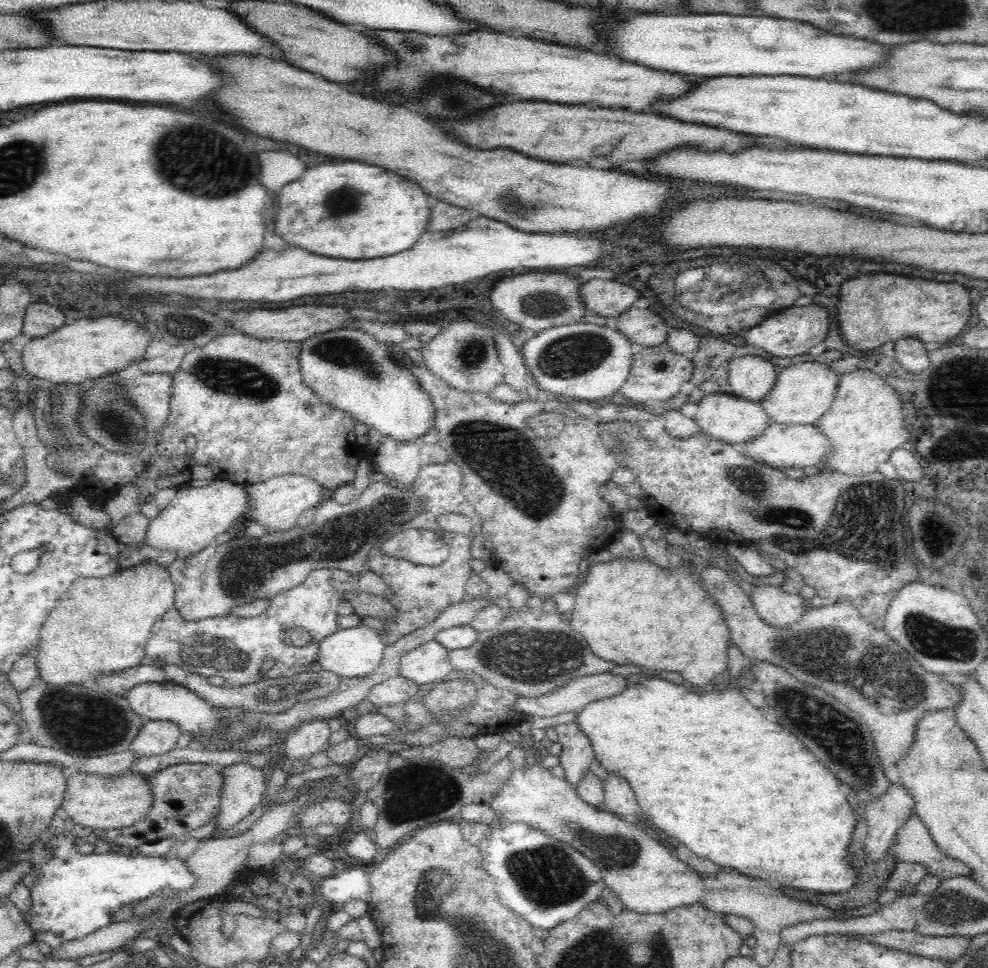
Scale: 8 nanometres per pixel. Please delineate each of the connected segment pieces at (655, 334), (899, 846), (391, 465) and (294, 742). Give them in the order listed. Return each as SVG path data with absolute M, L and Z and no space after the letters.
M647 308L625 310L616 317L616 329L636 348L653 347L665 343L671 327L660 314Z
M915 813L910 814L908 818L904 826L896 830L896 836L885 853L886 856L897 857L896 862L916 861L926 865L932 875L941 879L960 875L972 879L972 868L940 851L926 825L916 818Z
M369 428L368 434L370 438L377 438L379 445L377 446L376 454L376 470L384 473L392 482L402 484L404 487L408 487L413 484L414 480L418 478L418 472L423 466L433 464L444 464L449 461L448 451L444 448L440 437L438 437L438 431L434 428L429 430L420 436L418 440L412 440L412 442L400 442L399 440L392 440L389 436L386 436L373 428Z
M314 719L298 724L285 738L282 747L289 759L308 760L326 749L330 736L327 719Z

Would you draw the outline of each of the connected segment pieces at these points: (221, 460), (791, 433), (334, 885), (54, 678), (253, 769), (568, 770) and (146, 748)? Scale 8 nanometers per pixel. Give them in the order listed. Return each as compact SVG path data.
M232 333L218 336L211 340L206 346L193 348L186 351L181 365L172 375L172 386L170 391L169 409L170 412L166 417L165 423L160 427L161 433L156 445L157 451L168 458L176 456L186 456L189 450L184 444L183 438L188 435L196 437L197 444L202 450L202 464L215 469L216 478L224 478L236 483L254 484L264 482L272 477L300 473L300 475L308 476L322 487L331 491L337 487L352 482L355 478L356 470L362 468L360 462L363 460L362 445L356 441L356 432L354 426L356 421L351 415L338 410L328 404L323 404L316 396L316 393L304 382L302 373L300 372L300 343L294 341L285 341L278 339L259 339L242 333Z
M772 423L765 428L762 435L756 436L754 440L746 442L739 446L746 457L756 461L762 461L768 466L782 469L785 468L806 468L806 466L815 466L824 468L826 456L832 452L832 443L830 439L812 424L782 424Z
M358 864L340 874L333 874L317 879L320 898L335 907L353 900L367 902L371 891L369 883L369 867Z
M156 562L136 564L122 568L106 577L80 577L58 600L56 607L49 613L40 628L39 643L36 648L36 662L40 680L56 686L66 683L94 684L96 676L116 674L143 663L145 644L152 625L166 611L175 605L175 587L167 568Z
M238 763L223 766L223 787L219 792L219 816L214 836L248 817L265 798L269 769Z
M576 721L558 724L553 729L558 737L557 741L563 746L558 762L564 769L564 779L576 788L594 758L592 743L580 731Z
M147 720L140 728L140 734L132 740L130 749L143 756L164 754L177 747L180 725L170 720Z

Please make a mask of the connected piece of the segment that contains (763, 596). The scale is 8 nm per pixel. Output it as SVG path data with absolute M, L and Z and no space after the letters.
M770 584L754 585L750 601L760 619L774 627L794 624L804 612L806 600L797 594L788 594Z

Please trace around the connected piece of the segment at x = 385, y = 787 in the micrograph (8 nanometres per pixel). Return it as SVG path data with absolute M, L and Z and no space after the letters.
M392 754L380 780L365 793L367 800L378 806L378 818L371 831L373 844L390 849L409 832L440 821L453 821L461 809L470 804L488 803L502 788L513 766L507 757L500 759L487 772L464 774L435 758L404 758Z

